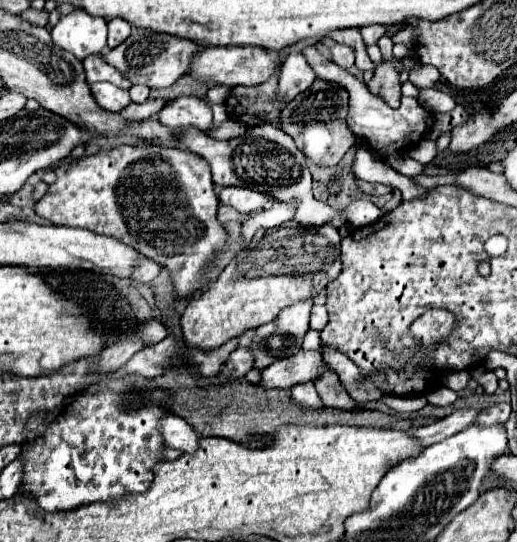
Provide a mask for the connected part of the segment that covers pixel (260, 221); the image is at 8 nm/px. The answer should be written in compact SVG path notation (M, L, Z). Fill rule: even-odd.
M274 202L272 208L264 210L264 212L258 212L256 216L252 216L248 222L244 222L244 228L246 228L246 236L244 237L245 243L250 243L253 236L252 232L256 228L276 228L288 220L294 218L294 208L288 204L278 204Z

